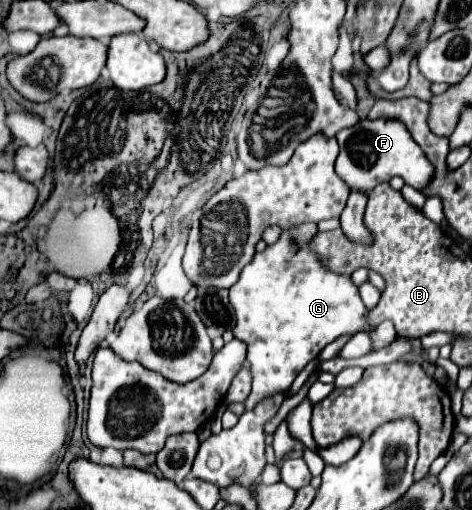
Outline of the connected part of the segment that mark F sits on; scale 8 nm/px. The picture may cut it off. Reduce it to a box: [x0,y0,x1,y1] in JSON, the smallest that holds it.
[336,119,434,191]

